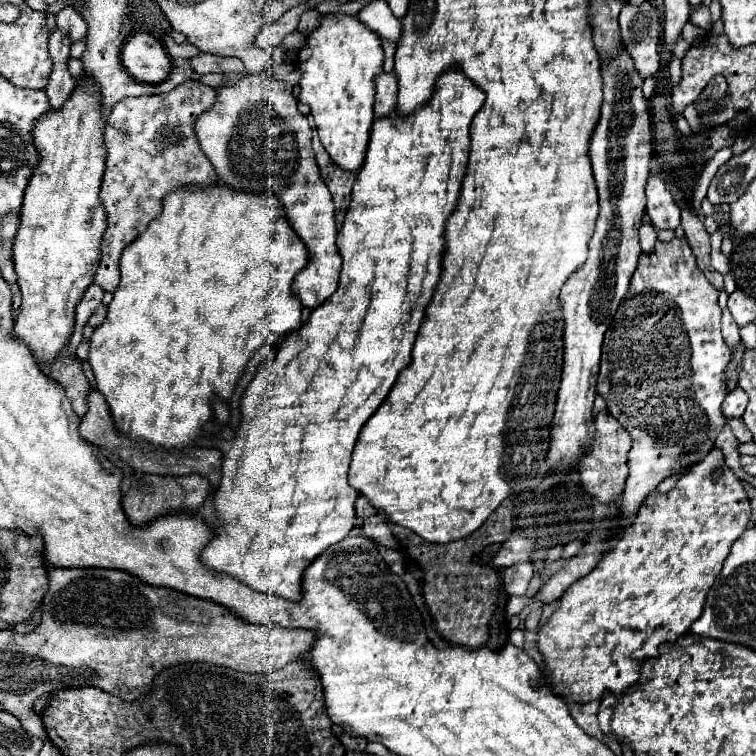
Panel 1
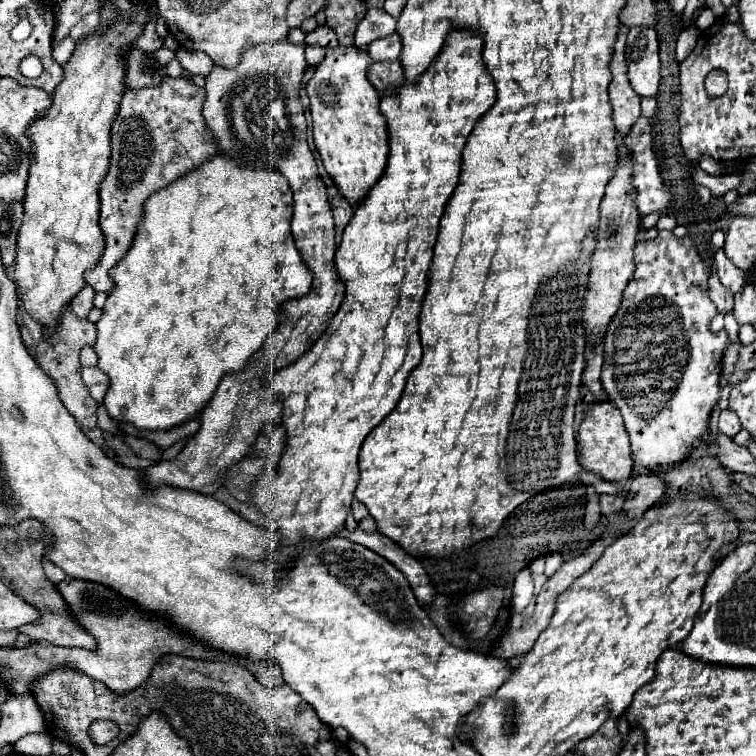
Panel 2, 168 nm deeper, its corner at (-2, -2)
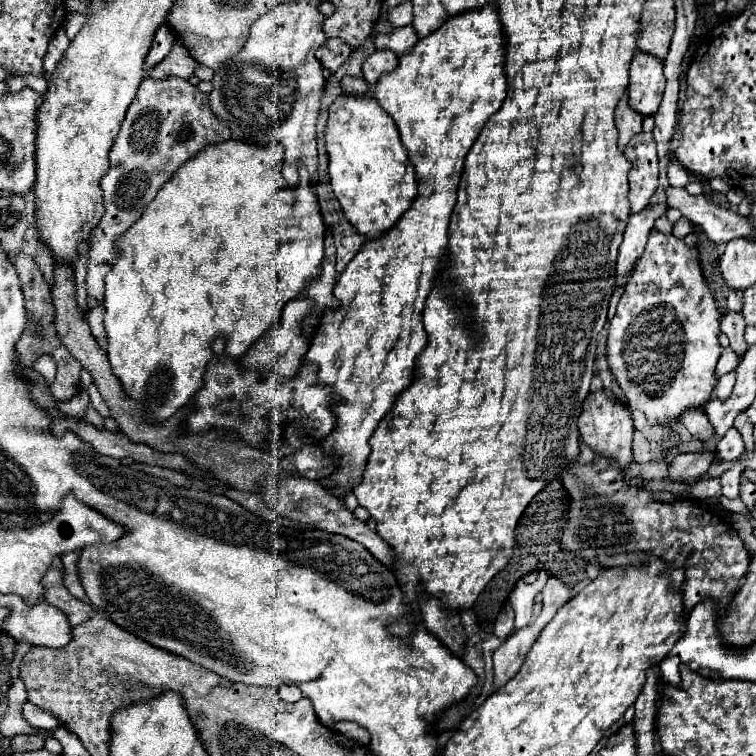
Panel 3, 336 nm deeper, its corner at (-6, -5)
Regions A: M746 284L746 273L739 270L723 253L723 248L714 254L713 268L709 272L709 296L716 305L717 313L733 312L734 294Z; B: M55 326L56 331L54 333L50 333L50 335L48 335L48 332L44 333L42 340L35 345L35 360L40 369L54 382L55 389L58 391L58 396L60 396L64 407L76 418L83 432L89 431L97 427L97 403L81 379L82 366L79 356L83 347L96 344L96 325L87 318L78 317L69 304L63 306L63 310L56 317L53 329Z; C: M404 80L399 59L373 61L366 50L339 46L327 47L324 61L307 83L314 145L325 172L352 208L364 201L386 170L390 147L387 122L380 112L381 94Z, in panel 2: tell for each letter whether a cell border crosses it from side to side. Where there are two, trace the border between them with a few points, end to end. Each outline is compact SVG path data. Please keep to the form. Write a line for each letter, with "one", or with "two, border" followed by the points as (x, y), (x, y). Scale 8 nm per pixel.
A: two, border (713, 268), (718, 280), (733, 294)
B: one
C: two, border (373, 61), (367, 67), (365, 76), (380, 94)

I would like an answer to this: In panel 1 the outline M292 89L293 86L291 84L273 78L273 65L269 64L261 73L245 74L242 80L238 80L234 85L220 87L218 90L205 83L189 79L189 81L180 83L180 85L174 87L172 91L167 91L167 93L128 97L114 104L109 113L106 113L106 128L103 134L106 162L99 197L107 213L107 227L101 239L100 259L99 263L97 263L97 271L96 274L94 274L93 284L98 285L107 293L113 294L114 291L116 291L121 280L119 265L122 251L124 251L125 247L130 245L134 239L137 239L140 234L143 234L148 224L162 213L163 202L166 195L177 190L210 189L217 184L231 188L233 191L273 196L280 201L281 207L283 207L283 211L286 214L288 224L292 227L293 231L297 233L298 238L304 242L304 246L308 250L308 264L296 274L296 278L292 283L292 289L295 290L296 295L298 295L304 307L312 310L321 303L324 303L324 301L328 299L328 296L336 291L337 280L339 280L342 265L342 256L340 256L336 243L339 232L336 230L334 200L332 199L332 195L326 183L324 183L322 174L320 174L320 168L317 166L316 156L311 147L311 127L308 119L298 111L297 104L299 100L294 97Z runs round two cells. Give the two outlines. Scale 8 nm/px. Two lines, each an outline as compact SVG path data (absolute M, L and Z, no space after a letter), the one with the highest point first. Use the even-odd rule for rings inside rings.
M272 64L267 65L261 73L245 74L234 85L217 90L216 103L200 115L194 130L204 155L215 169L217 185L224 185L233 191L273 196L280 201L288 224L308 250L308 264L296 274L292 289L302 305L312 310L336 291L342 256L336 243L339 232L336 230L334 200L317 166L311 147L309 121L298 111L299 100L294 97L292 89L291 84L273 78Z
M189 79L167 93L128 97L114 104L106 113L103 142L106 151L105 171L99 197L107 213L107 227L100 245L100 259L93 284L107 293L114 293L121 280L120 258L122 251L143 234L148 224L163 210L166 195L185 189L210 189L217 184L217 175L210 160L204 155L194 130L196 120L210 110L217 100L217 89Z

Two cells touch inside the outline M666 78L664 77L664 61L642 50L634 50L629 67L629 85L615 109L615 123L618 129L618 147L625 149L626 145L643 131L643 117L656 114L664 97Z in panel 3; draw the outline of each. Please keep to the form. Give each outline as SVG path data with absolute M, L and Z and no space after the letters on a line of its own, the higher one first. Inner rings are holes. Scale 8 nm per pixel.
M634 50L626 93L629 104L643 117L656 114L664 97L664 61L642 50Z
M625 92L615 109L615 123L618 129L619 139L618 147L625 149L626 145L643 131L643 115L639 115L629 104L629 95Z

